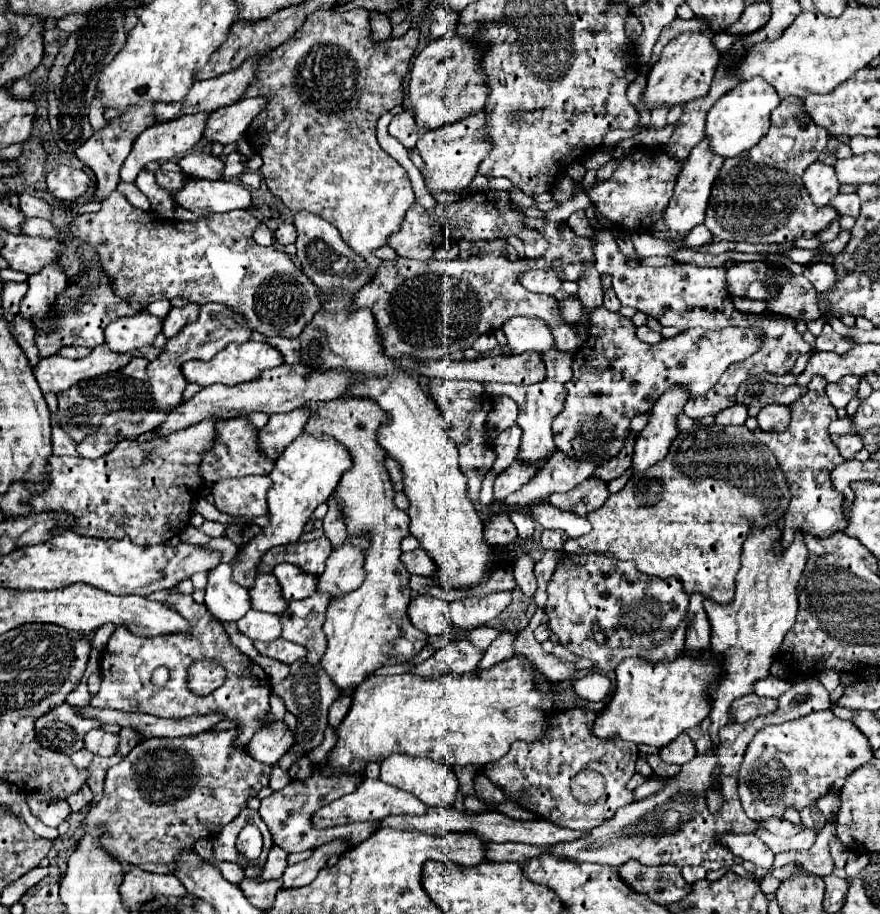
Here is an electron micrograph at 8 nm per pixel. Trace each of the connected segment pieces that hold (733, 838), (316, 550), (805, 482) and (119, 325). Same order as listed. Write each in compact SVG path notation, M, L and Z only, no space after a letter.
M719 835L719 841L727 845L735 857L751 861L757 867L771 869L775 855L757 835Z
M325 537L307 541L307 543L287 545L287 547L273 547L267 551L267 555L261 557L257 571L271 573L274 567L283 561L299 567L301 571L313 577L319 577L325 571L325 561L329 553L331 553L331 543Z
M815 377L807 385L807 395L791 403L791 423L787 431L767 433L759 427L753 431L755 439L765 443L773 451L791 491L791 503L783 517L783 547L787 545L787 537L793 537L795 529L817 537L831 537L835 531L843 531L847 527L847 519L843 515L843 495L831 485L829 479L831 471L845 459L839 457L839 451L827 433L827 427L833 419L837 419L837 413L825 395L825 385L825 379Z
M141 311L133 317L119 317L105 329L105 343L115 353L131 353L153 343L161 331L159 319Z

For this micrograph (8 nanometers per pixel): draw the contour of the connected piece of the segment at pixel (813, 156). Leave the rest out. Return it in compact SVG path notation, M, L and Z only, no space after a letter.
M781 103L775 109L779 121L769 127L767 135L751 151L725 159L715 179L705 217L705 227L715 239L791 243L803 235L817 235L837 219L839 213L831 205L819 207L811 201L801 181L803 171L817 161L829 133L817 127L809 115L795 117L793 113L791 105Z

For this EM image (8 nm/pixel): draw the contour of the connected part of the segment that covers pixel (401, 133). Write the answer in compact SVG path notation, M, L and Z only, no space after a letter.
M401 111L389 123L389 135L401 141L407 149L415 149L415 143L419 135L423 135L423 131L415 127L415 121L411 119L411 111Z

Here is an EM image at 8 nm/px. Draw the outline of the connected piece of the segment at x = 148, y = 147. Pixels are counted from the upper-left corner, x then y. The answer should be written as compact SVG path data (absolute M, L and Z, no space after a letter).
M199 111L195 115L181 115L173 121L167 121L167 123L157 123L149 129L145 129L133 143L133 149L129 153L129 157L125 159L123 167L121 167L121 181L129 181L133 183L135 177L139 175L139 171L149 163L149 161L167 161L171 157L177 157L177 155L183 155L187 153L201 137L203 137L203 131L205 131L205 125L207 125L207 119L211 117L209 111Z

